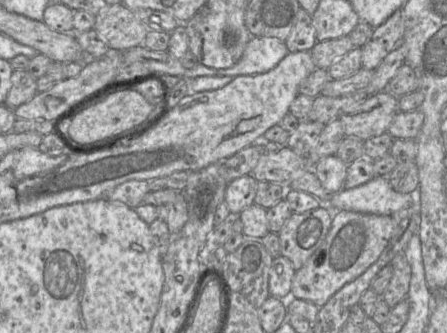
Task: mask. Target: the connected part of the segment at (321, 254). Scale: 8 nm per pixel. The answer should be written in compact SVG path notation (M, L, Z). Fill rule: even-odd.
M335 211L326 239L304 266L295 272L291 298L322 307L345 284L354 281L375 263L401 228L402 220L396 215Z

